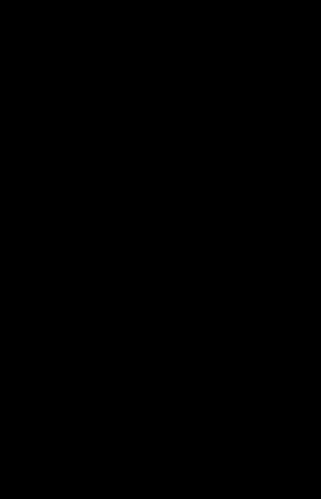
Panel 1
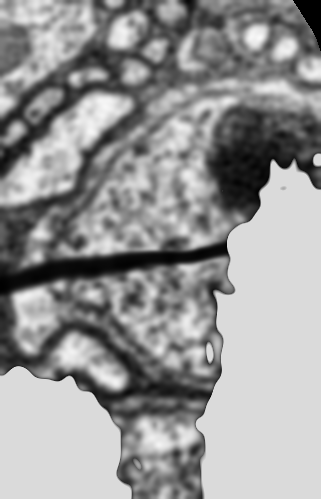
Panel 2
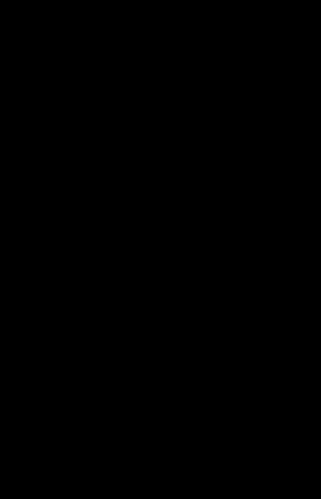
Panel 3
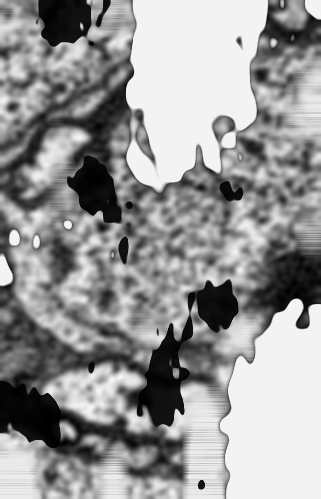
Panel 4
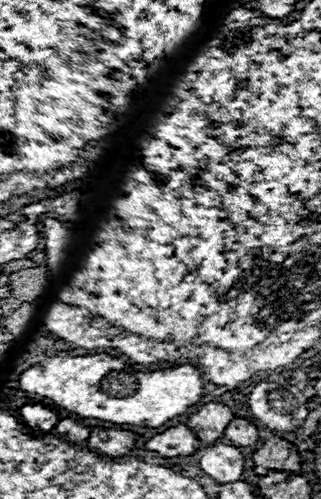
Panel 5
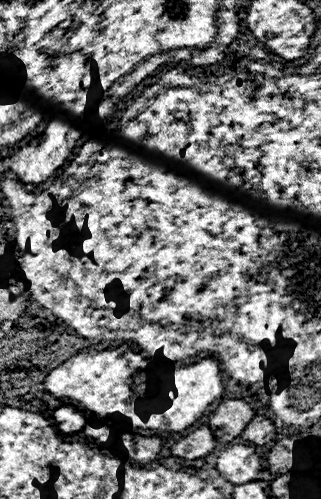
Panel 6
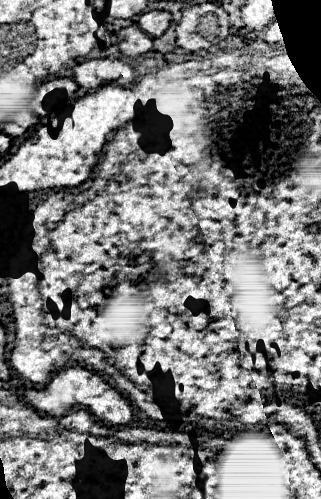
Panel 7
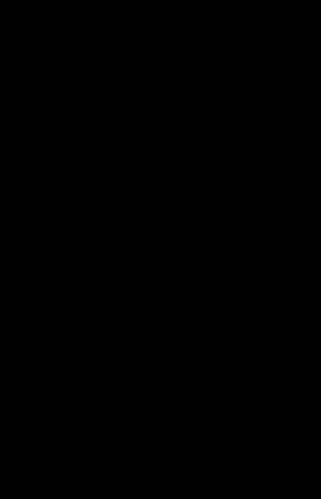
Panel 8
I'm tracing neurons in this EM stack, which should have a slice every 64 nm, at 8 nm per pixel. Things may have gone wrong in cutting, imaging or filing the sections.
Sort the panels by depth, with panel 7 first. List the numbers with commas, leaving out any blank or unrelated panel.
7, 2, 4, 6, 5

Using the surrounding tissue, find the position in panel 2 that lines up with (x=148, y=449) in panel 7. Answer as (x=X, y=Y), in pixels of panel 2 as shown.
(x=148, y=420)

